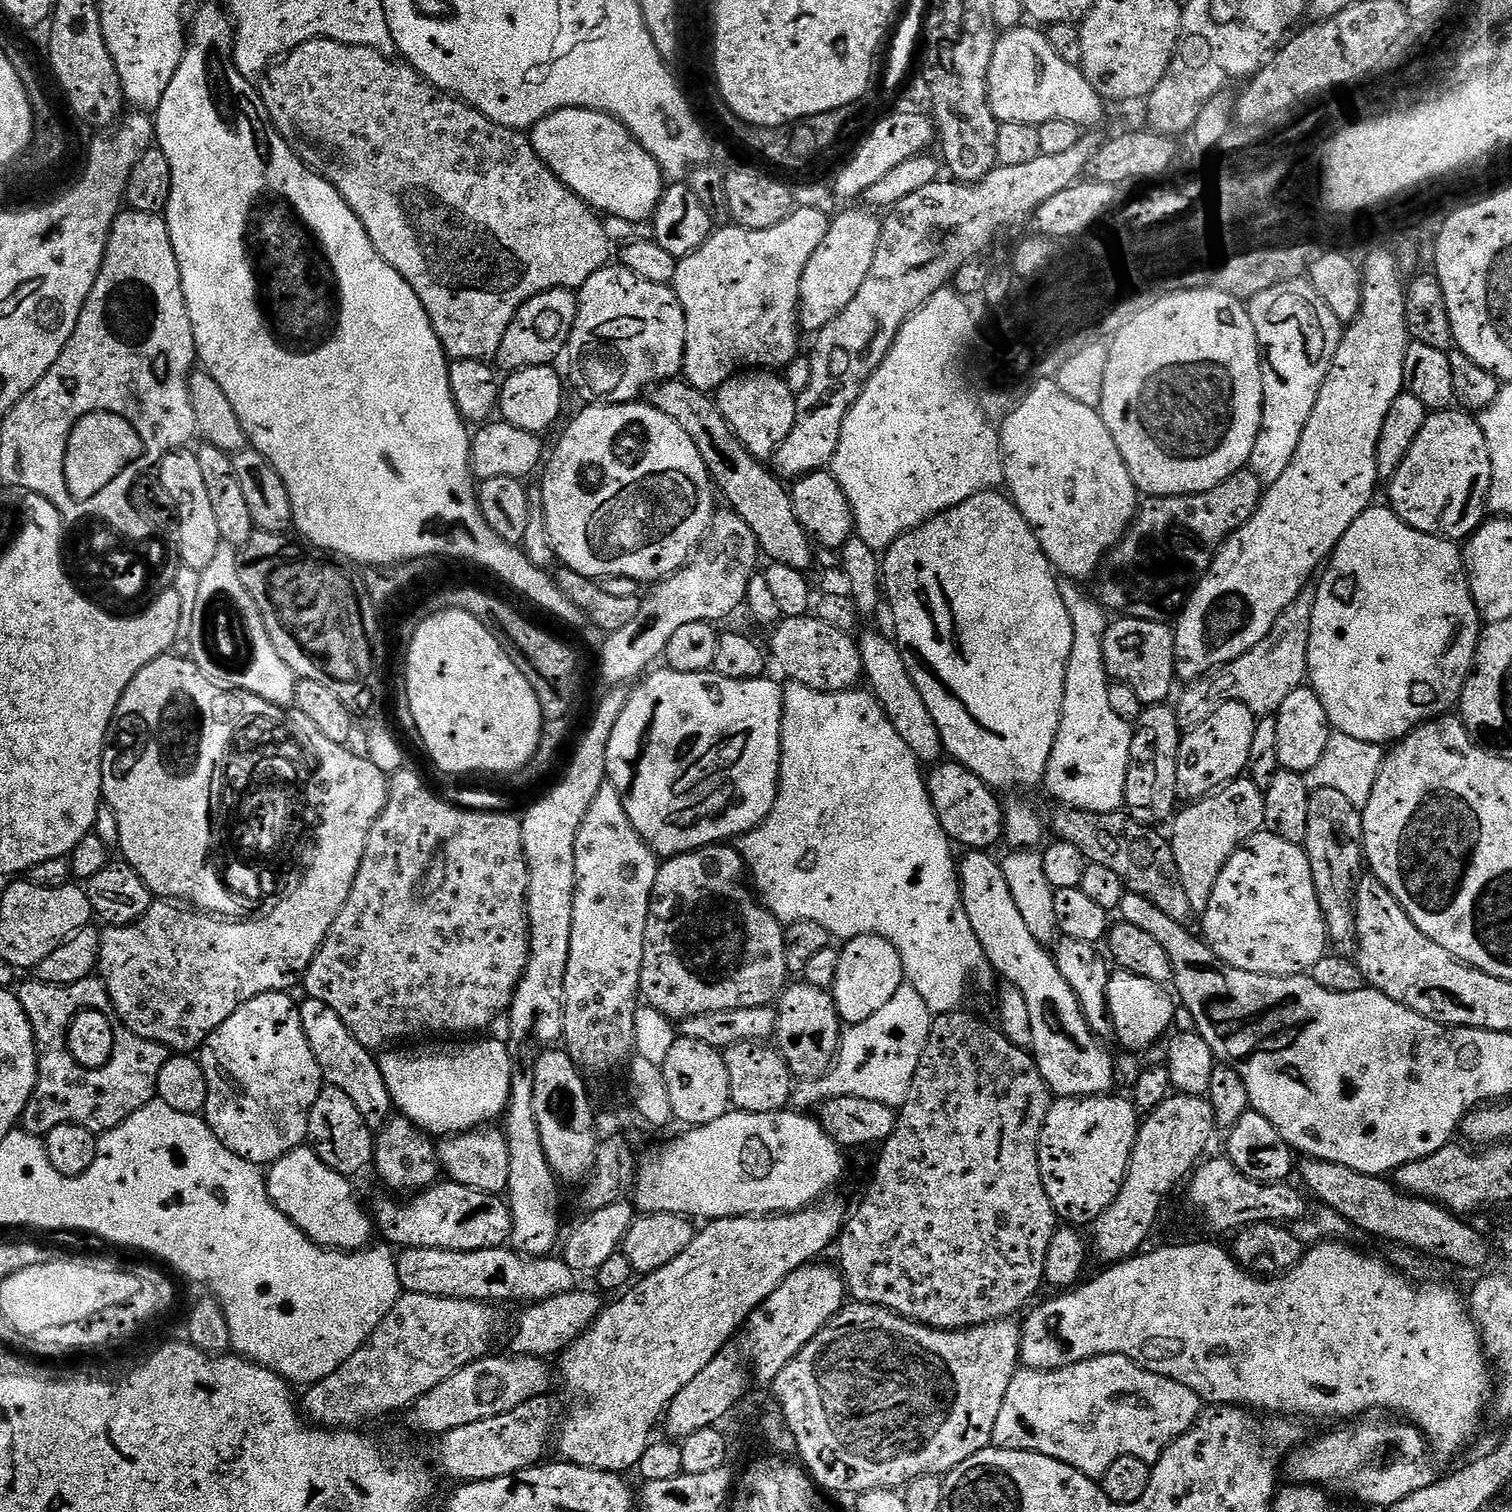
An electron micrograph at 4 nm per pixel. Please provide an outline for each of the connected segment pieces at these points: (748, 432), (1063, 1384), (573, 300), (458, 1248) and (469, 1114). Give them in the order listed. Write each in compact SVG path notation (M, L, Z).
M756 370L732 377L717 389L715 401L743 446L759 460L771 459L787 441L797 416L795 391L770 370Z
M1096 1356L1092 1360L1083 1360L1069 1368L1059 1368L1053 1372L1038 1372L1034 1368L1024 1368L1017 1370L1012 1376L1010 1390L1006 1390L1006 1398L1002 1402L1002 1410L998 1410L998 1422L994 1426L992 1444L998 1448L1006 1450L1018 1450L1019 1452L1037 1452L1046 1454L1058 1462L1066 1462L1066 1466L1074 1466L1082 1474L1086 1474L1092 1480L1103 1481L1106 1470L1118 1462L1118 1458L1123 1456L1133 1456L1139 1460L1144 1460L1149 1466L1155 1465L1156 1461L1164 1455L1164 1451L1176 1441L1179 1436L1189 1432L1193 1424L1200 1419L1202 1411L1202 1401L1200 1396L1190 1386L1182 1386L1182 1382L1174 1382L1165 1376L1159 1376L1144 1367L1143 1363L1131 1360L1125 1356Z
M553 288L551 292L539 292L523 304L520 311L506 330L500 351L494 360L505 368L505 373L518 372L530 368L533 364L551 365L569 347L572 338L572 327L580 314L580 305L575 291L567 288Z
M453 1182L437 1183L435 1186L423 1189L409 1204L403 1204L403 1199L380 1200L374 1208L375 1227L391 1241L397 1244L397 1249L405 1248L449 1248L455 1252L473 1252L483 1248L502 1248L509 1243L512 1236L513 1205L503 1195L494 1192L479 1192Z
M476 1038L473 1044L464 1044L457 1052L452 1052L449 1056L435 1056L432 1052L424 1052L421 1056L403 1056L402 1053L396 1052L400 1050L388 1050L379 1057L380 1069L382 1070L382 1078L386 1078L386 1090L390 1090L390 1098L393 1105L403 1115L407 1116L409 1120L413 1120L420 1128L423 1128L425 1132L431 1134L433 1137L443 1138L451 1137L453 1134L463 1134L465 1132L471 1132L479 1129L481 1126L491 1125L496 1122L496 1119L505 1115L506 1109L509 1105L509 1100L512 1094L512 1080L514 1075L514 1068L512 1068L512 1056L508 1053L508 1048L500 1040L480 1040L484 1038Z

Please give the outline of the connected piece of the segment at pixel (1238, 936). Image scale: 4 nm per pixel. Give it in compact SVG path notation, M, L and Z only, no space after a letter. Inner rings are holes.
M1270 830L1255 832L1228 859L1226 866L1220 871L1202 920L1202 936L1212 953L1238 970L1250 970L1250 974L1303 976L1313 971L1315 964L1330 948L1328 924L1318 902L1307 851L1294 842L1286 842L1286 838Z

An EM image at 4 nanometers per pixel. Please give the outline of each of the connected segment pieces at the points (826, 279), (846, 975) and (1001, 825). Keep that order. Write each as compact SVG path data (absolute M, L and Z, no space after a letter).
M872 210L868 212L844 212L833 219L822 246L814 252L800 283L800 307L798 316L805 325L823 329L831 320L841 319L843 312L855 296L865 288L874 258L878 250L882 221Z
M859 936L839 949L838 974L831 986L832 1001L845 1025L866 1022L882 1006L890 1002L895 991L905 983L904 967L898 950L881 936Z
M940 762L927 777L928 792L940 819L940 825L948 839L961 844L964 850L992 850L1006 836L1006 808L1000 805L997 793L989 784L982 782L978 774L955 762Z

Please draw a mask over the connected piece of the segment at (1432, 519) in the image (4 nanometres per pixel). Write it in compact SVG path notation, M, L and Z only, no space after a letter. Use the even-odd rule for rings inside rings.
M1456 411L1432 412L1427 417L1424 427L1412 443L1411 451L1405 454L1404 460L1390 476L1392 485L1388 488L1388 496L1392 499L1390 501L1392 511L1414 530L1431 536L1442 536L1453 542L1464 542L1481 524L1485 523L1484 507L1489 507L1494 481L1492 455L1484 432L1480 428L1479 419L1467 411Z

